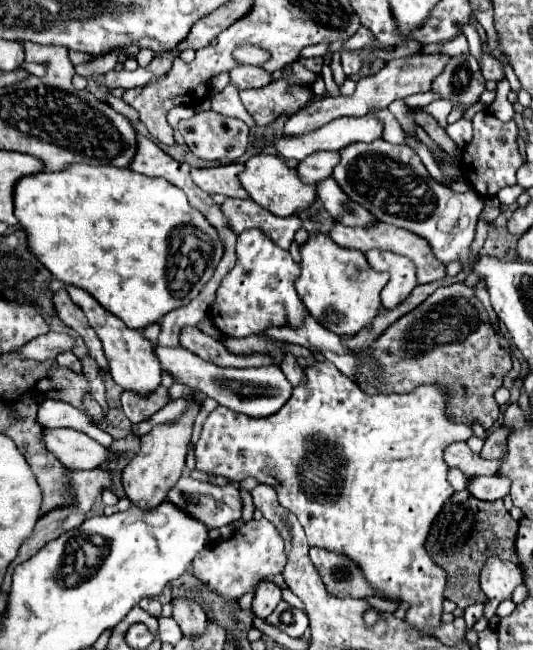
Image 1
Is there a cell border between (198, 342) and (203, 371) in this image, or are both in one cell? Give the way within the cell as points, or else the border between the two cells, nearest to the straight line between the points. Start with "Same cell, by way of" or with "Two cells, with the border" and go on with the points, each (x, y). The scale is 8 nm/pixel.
Two cells, with the border (179, 345), (193, 352), (196, 356), (203, 358), (206, 362), (213, 362), (218, 366), (226, 368), (264, 367), (271, 366), (273, 363)

